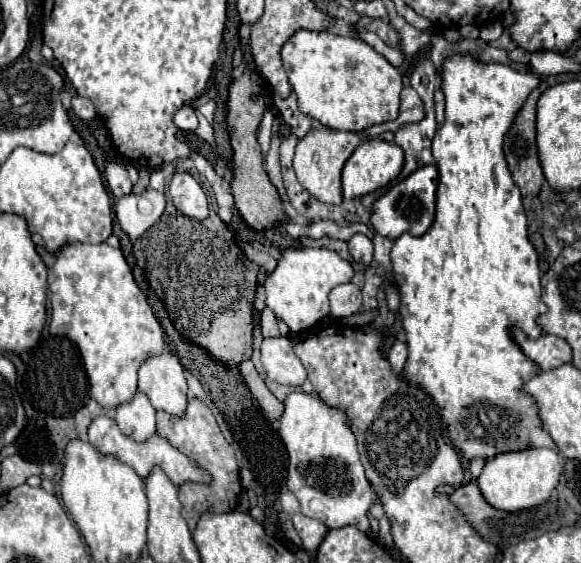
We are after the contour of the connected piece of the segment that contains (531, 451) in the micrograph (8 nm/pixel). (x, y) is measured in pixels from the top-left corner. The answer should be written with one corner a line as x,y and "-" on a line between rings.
528,446
526,450
496,454
494,458
488,458
482,474
478,476
478,486
482,496
494,508
516,512
546,502
552,490
558,486
560,472
562,472
562,460
554,448

